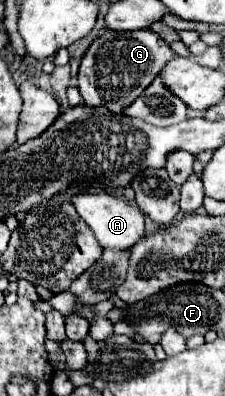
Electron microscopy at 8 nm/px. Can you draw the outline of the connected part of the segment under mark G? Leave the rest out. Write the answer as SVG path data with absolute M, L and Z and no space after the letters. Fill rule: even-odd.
M111 30L99 34L85 52L79 66L79 92L85 106L103 106L113 114L121 114L161 72L161 68L175 56L159 34L151 30L133 30L115 34Z

